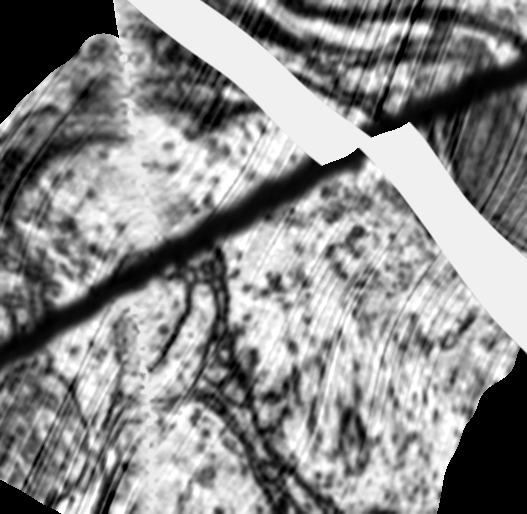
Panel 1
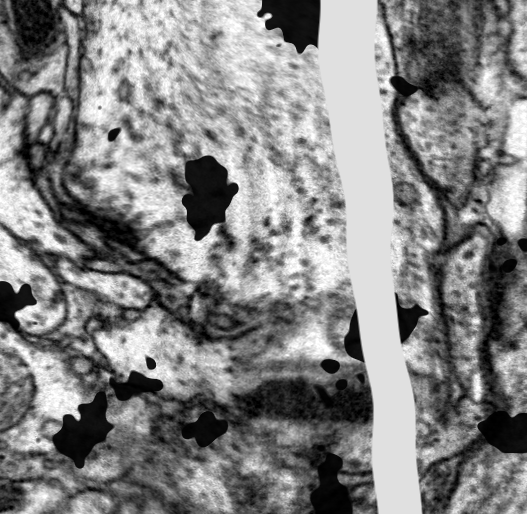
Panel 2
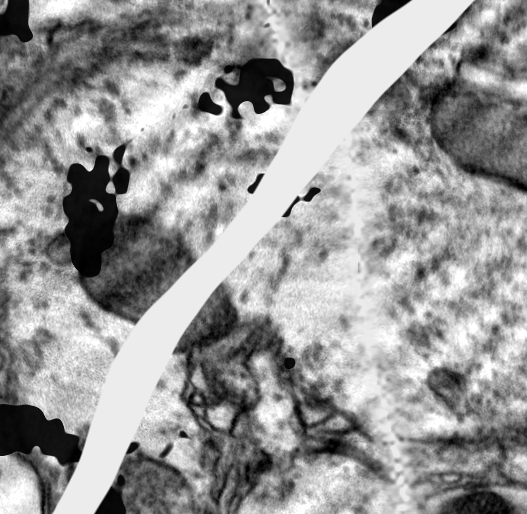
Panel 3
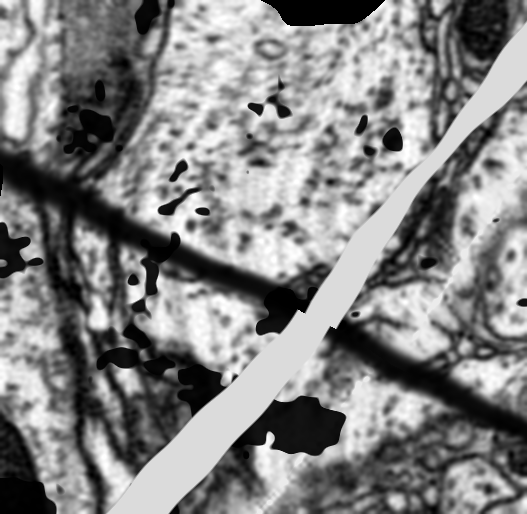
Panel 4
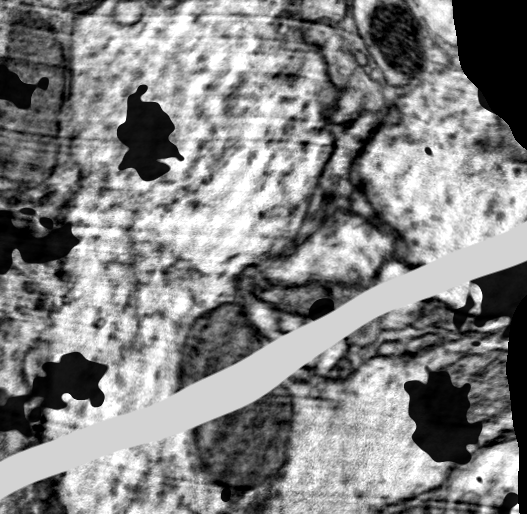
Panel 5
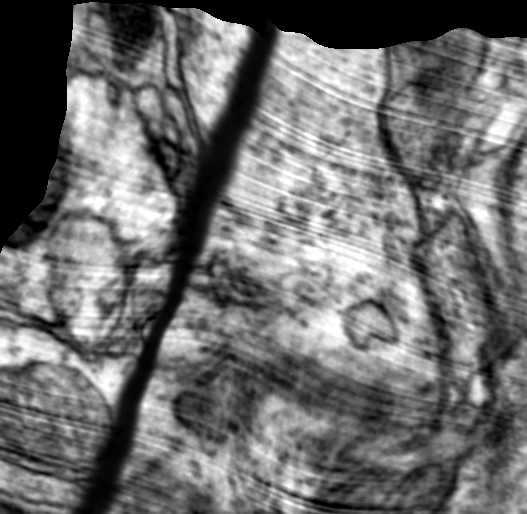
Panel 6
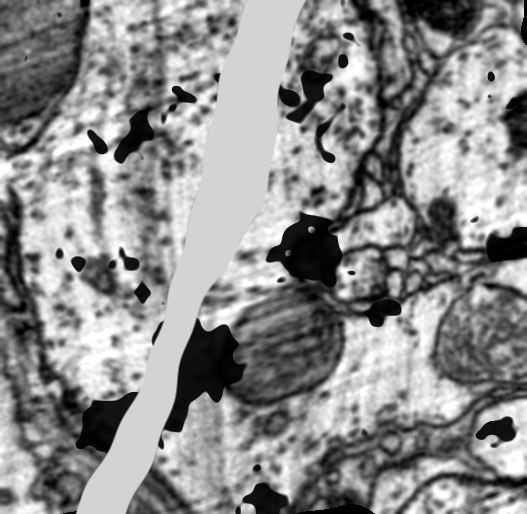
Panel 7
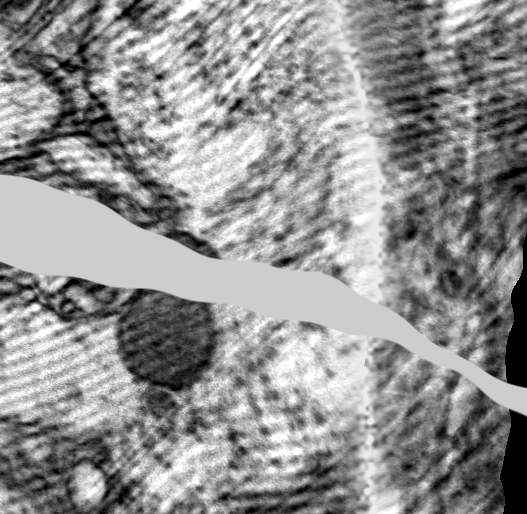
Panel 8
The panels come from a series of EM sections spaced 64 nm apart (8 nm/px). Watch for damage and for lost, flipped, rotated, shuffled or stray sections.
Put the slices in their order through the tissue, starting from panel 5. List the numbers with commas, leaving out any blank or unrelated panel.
5, 8, 3, 7, 1, 4, 6, 2

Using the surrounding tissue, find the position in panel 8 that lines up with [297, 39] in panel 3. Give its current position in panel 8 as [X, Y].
[433, 193]

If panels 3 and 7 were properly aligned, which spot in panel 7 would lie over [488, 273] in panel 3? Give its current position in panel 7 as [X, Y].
[168, 39]

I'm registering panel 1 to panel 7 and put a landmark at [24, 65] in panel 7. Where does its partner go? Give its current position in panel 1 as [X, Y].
[498, 165]

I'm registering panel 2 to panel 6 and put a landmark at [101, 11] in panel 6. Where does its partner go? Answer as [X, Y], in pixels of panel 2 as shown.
[3, 20]

